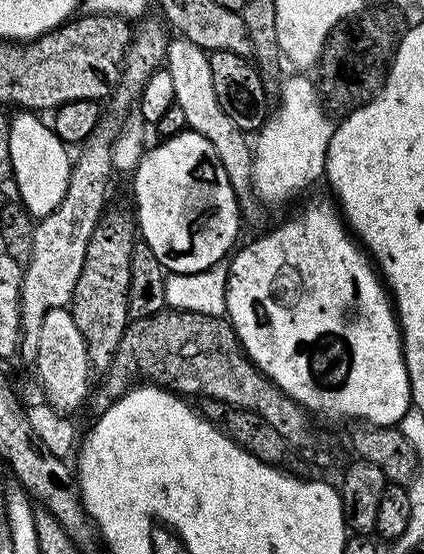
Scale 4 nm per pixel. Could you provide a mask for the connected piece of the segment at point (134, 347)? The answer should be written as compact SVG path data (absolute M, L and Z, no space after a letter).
M166 310L151 314L151 318L130 320L123 342L119 342L119 350L115 350L115 358L102 380L105 381L91 392L91 404L93 400L97 414L106 412L138 381L148 382L185 398L201 396L205 400L217 400L223 406L259 414L267 426L283 434L296 455L319 468L329 468L341 458L339 449L331 448L325 437L313 432L312 421L301 405L255 367L225 316Z

